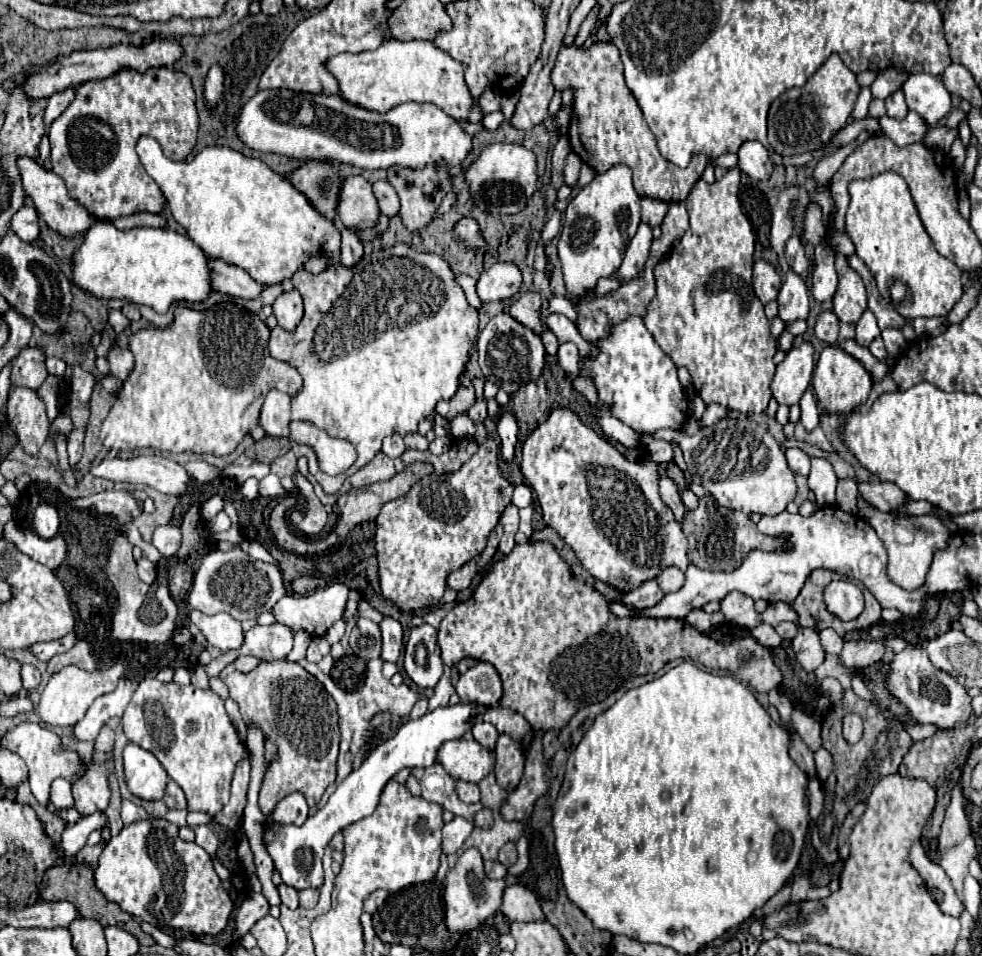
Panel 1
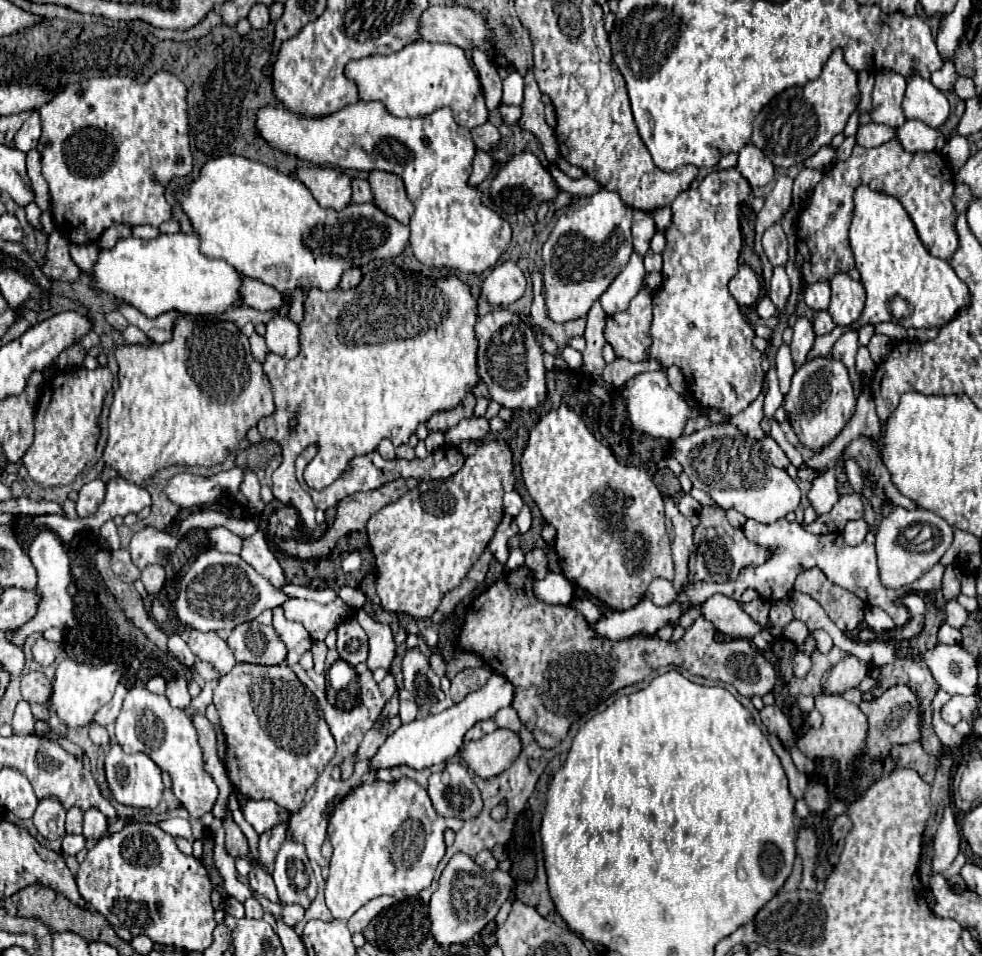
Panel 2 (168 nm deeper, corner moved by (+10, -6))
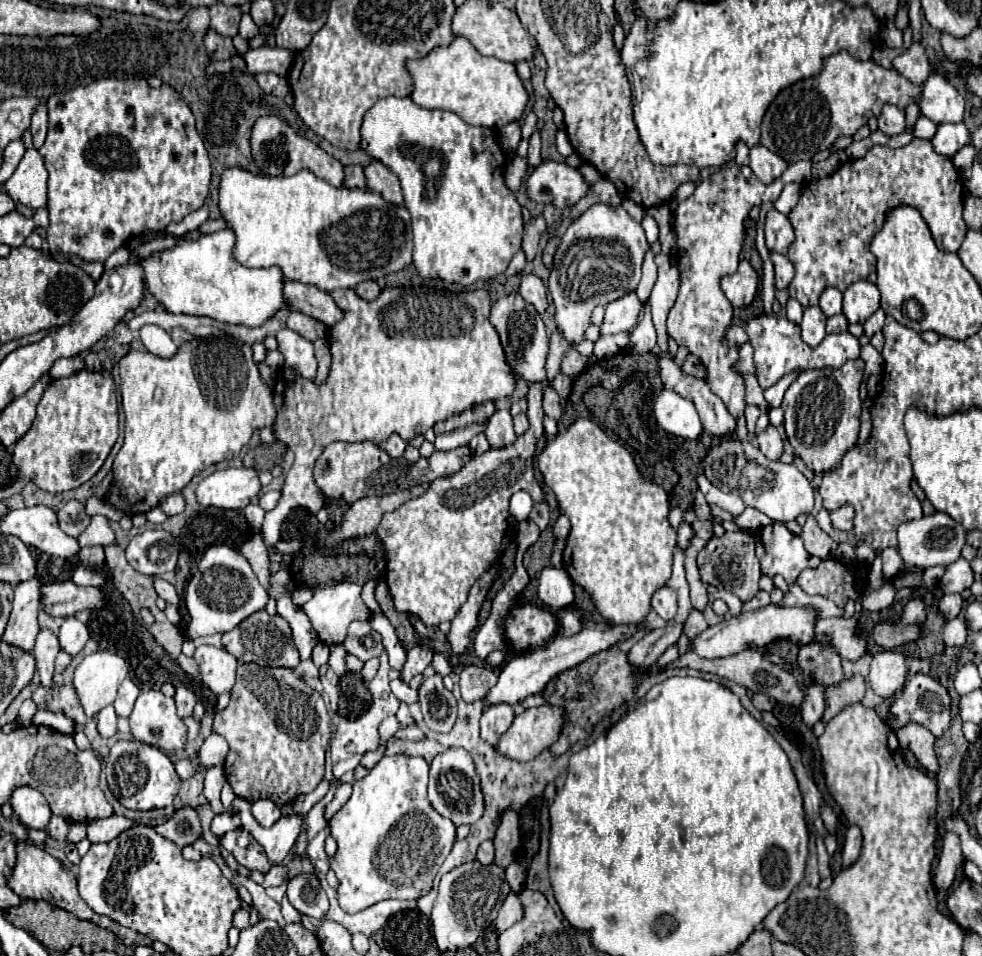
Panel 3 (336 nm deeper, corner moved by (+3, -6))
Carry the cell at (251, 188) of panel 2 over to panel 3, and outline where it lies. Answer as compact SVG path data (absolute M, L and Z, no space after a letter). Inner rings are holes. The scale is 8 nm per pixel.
M238 167L228 169L222 175L218 207L228 221L228 227L236 233L234 257L238 263L246 267L278 265L286 279L312 283L324 291L356 287L368 279L376 281L412 263L412 219L406 207L392 205L384 201L380 193L368 189L334 187L308 169L302 169L292 177L264 177Z

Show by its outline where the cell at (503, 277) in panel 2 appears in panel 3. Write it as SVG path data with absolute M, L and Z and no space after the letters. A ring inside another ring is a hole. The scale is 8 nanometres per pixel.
M522 275L522 283L518 293L536 307L538 313L544 313L548 307L548 299L546 299L546 287L542 283L540 277L536 275Z

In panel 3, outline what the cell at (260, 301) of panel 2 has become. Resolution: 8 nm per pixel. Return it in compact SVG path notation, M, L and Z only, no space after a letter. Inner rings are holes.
M288 281L284 285L284 295L290 303L290 309L302 311L330 327L344 317L342 309L336 305L336 301L332 301L332 295L328 291L316 289L316 285Z

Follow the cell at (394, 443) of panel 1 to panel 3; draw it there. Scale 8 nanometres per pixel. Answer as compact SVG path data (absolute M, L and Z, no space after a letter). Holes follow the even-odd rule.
M392 433L392 435L388 437L386 445L384 445L384 449L386 449L386 453L388 453L390 457L400 457L400 455L404 453L404 447L406 447L406 441L404 441L400 435L396 435L396 433Z

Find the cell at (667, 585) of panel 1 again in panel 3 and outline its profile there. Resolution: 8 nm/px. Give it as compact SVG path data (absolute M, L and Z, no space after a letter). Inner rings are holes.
M660 587L654 597L652 597L652 609L658 613L658 617L672 621L676 611L678 611L678 603L676 603L676 591L670 587Z

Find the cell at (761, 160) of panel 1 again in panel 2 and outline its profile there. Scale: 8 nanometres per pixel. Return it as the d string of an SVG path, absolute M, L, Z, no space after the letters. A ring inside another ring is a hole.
M751 143L739 151L737 169L749 181L753 189L763 187L769 181L773 181L773 163L763 155L761 149L757 149Z

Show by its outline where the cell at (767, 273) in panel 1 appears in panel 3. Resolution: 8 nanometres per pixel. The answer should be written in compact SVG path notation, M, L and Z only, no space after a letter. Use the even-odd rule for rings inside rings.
M742 259L738 265L738 271L734 275L722 277L720 287L722 287L724 295L728 297L728 301L732 303L732 307L746 307L752 303L752 299L756 295L758 275L750 267L750 263L746 259Z

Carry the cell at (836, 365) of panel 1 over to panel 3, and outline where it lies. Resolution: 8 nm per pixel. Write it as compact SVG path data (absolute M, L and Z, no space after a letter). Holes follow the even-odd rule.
M862 359L846 361L840 369L826 367L802 371L784 395L782 411L788 441L794 447L794 453L816 475L836 469L844 453L858 443L862 411L858 389L862 383L862 375L864 375Z

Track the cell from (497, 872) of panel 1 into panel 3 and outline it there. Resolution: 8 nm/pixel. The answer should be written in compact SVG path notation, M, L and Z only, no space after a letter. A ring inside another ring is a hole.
M482 841L480 847L478 847L478 853L476 853L476 859L482 863L482 865L490 865L494 861L494 845L492 841Z

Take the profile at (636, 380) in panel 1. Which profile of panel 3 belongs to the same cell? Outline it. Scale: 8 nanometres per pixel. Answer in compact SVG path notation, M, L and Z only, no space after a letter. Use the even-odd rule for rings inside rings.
M664 389L654 403L654 417L658 425L670 435L682 439L698 439L702 435L702 423L692 401L680 397L674 391Z

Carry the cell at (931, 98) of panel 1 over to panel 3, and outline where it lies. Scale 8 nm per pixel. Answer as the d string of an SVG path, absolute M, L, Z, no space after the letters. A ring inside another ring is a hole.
M932 73L920 97L920 113L934 123L960 123L964 117L964 99L940 73Z

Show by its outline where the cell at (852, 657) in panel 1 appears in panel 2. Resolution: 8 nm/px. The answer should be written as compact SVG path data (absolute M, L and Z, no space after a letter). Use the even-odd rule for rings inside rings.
M847 655L823 675L823 687L827 693L839 693L845 689L853 689L867 675L867 669L869 665L865 665L857 657Z

